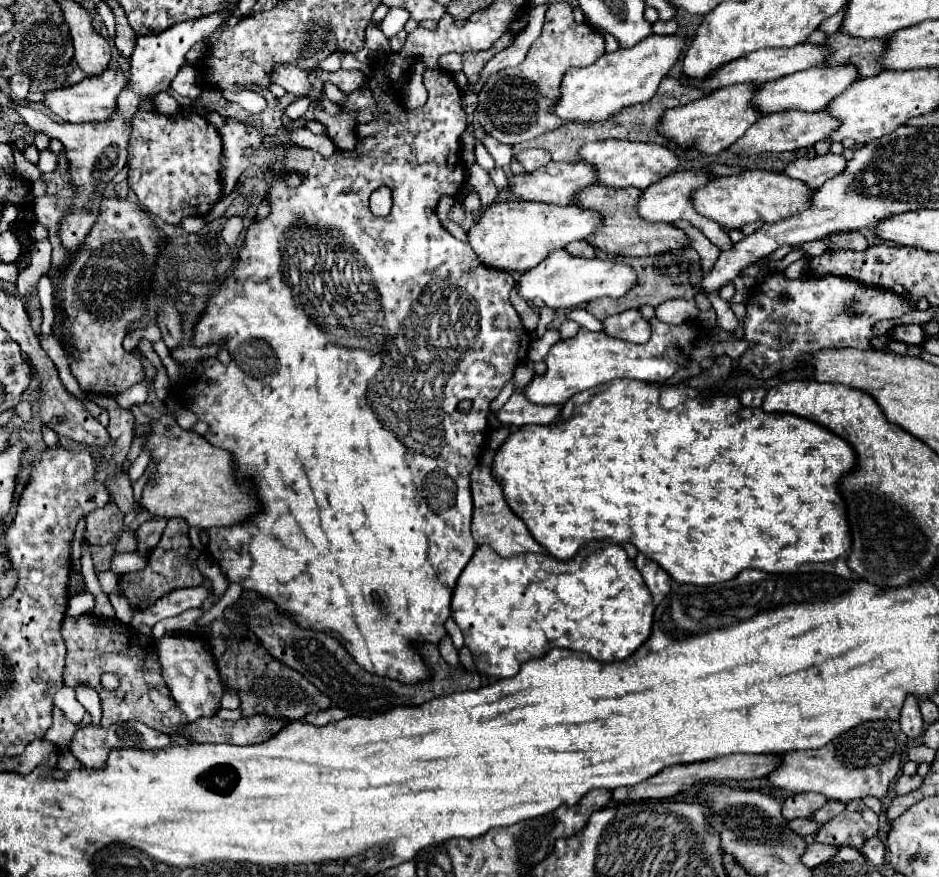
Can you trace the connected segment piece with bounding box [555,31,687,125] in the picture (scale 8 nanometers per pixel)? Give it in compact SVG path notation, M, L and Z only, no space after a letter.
M677 31L675 35L651 35L649 39L637 43L631 49L617 49L613 53L605 53L593 65L565 71L561 83L561 97L555 103L555 115L563 121L591 125L617 115L623 107L649 101L657 91L661 79L677 61L685 39L687 37L683 31Z

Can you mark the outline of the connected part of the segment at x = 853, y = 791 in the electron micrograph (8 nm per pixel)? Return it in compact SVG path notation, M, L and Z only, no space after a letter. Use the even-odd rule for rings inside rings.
M869 721L853 727L853 731L839 735L833 743L815 749L815 751L787 751L781 753L781 767L773 775L767 775L773 787L791 791L791 793L807 793L817 791L827 799L843 801L863 799L867 795L877 795L883 799L893 783L901 757L907 749L907 735L901 731L897 721Z

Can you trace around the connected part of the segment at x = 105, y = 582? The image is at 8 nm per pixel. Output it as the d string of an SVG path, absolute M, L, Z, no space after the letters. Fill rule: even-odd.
M113 571L99 573L97 577L99 577L99 583L101 583L101 587L103 587L103 591L105 591L105 593L111 593L111 591L117 587L117 581L119 581L119 577L117 577Z

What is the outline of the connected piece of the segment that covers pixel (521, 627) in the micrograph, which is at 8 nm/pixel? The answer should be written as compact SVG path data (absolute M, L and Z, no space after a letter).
M605 541L585 543L569 561L559 561L543 553L501 557L489 545L479 545L471 563L459 575L451 599L451 617L459 625L477 669L495 677L517 675L521 663L537 659L555 647L581 651L597 661L627 659L649 637L653 609L649 589L625 549Z

